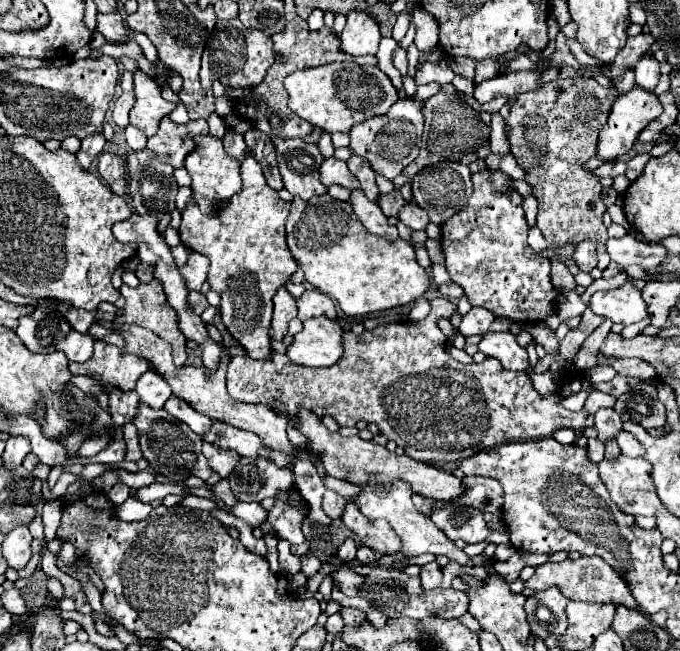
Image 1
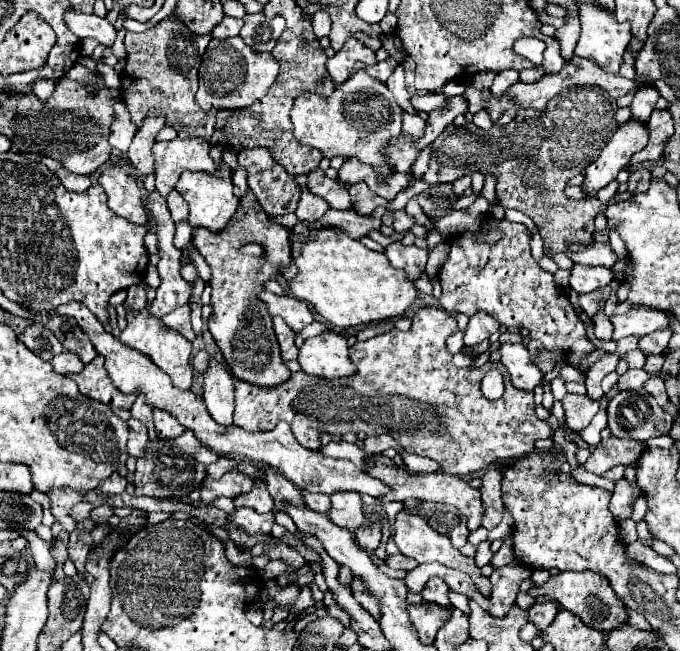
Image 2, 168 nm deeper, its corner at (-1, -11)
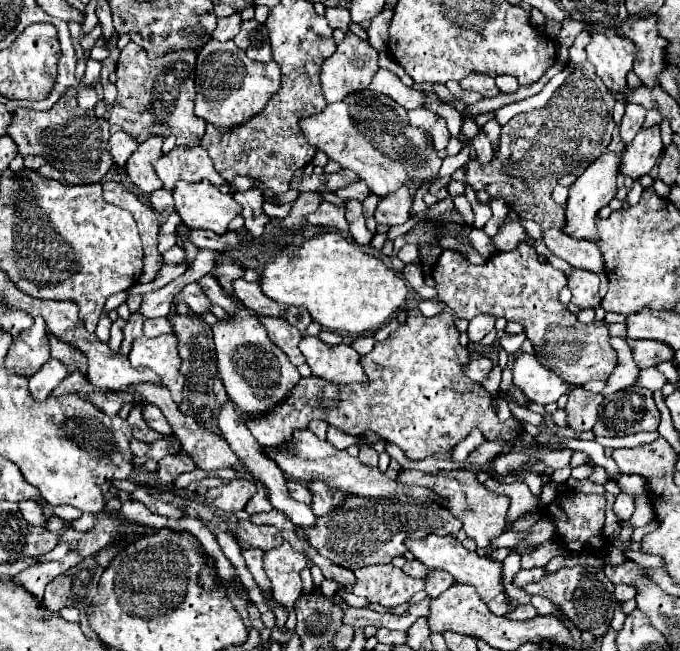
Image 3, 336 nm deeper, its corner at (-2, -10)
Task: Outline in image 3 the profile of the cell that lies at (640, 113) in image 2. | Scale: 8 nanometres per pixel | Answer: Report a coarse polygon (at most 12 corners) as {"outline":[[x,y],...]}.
{"outline":[[626,104],[620,122],[620,136],[632,142],[642,128],[646,108],[642,104]]}

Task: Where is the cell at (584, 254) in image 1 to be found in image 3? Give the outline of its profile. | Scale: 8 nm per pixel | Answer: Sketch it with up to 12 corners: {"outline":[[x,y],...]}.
{"outline":[[574,270],[568,280],[580,308],[600,304],[598,274]]}

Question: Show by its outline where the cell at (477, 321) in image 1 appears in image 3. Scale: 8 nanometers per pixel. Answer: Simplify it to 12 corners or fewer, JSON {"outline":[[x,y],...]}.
{"outline":[[478,314],[468,324],[470,342],[480,342],[494,328],[496,316]]}

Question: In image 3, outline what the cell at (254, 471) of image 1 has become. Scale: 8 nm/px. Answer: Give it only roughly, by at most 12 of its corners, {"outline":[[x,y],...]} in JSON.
{"outline":[[258,482],[258,492],[248,500],[248,514],[272,510],[268,490]]}

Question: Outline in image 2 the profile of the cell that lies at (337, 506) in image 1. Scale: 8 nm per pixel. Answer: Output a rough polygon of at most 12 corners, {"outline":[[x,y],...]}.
{"outline":[[301,491],[305,507],[323,513],[329,505],[329,495]]}

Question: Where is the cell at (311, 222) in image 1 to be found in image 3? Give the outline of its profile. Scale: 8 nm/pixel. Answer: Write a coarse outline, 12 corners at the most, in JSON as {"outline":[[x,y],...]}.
{"outline":[[340,232],[280,250],[260,288],[322,328],[382,328],[400,274]]}

